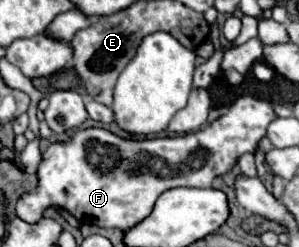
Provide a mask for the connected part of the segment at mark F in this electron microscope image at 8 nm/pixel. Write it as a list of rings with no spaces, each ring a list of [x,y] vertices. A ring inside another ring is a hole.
[[[244,95],[234,101],[224,117],[198,133],[132,141],[98,127],[78,129],[66,143],[52,143],[42,153],[38,189],[20,197],[16,213],[26,223],[38,223],[48,207],[62,207],[80,223],[130,229],[148,217],[164,191],[174,187],[208,189],[214,177],[232,169],[240,153],[256,151],[258,141],[266,135],[266,127],[274,119],[270,101]]]

